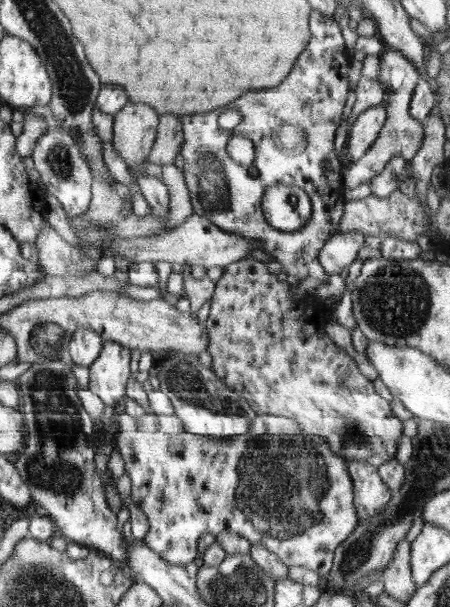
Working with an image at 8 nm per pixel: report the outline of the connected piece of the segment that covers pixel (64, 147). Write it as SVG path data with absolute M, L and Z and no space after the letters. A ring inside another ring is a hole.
M61 127L48 129L40 137L32 158L42 182L47 186L48 192L54 194L66 209L70 222L72 217L86 213L93 199L93 185L96 179L72 135Z

